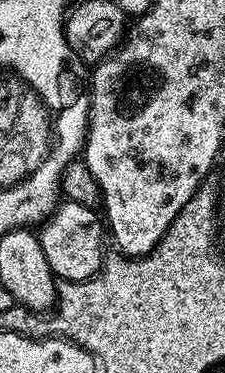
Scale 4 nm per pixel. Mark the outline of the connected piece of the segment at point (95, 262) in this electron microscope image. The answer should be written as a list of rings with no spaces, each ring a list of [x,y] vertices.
[[[70,199],[58,202],[53,214],[40,224],[39,238],[43,245],[43,257],[47,257],[47,265],[51,265],[58,280],[87,281],[97,275],[105,262],[107,231],[102,216],[87,205],[79,205]]]

